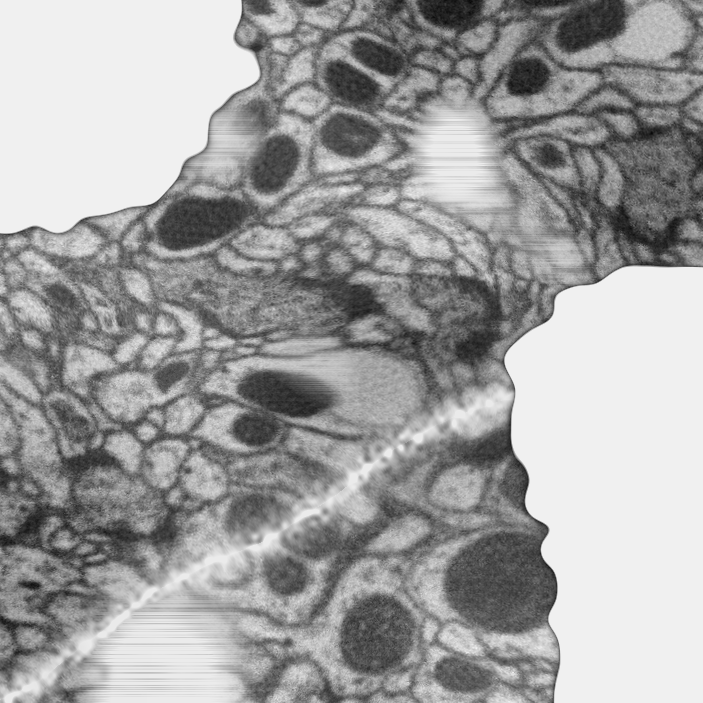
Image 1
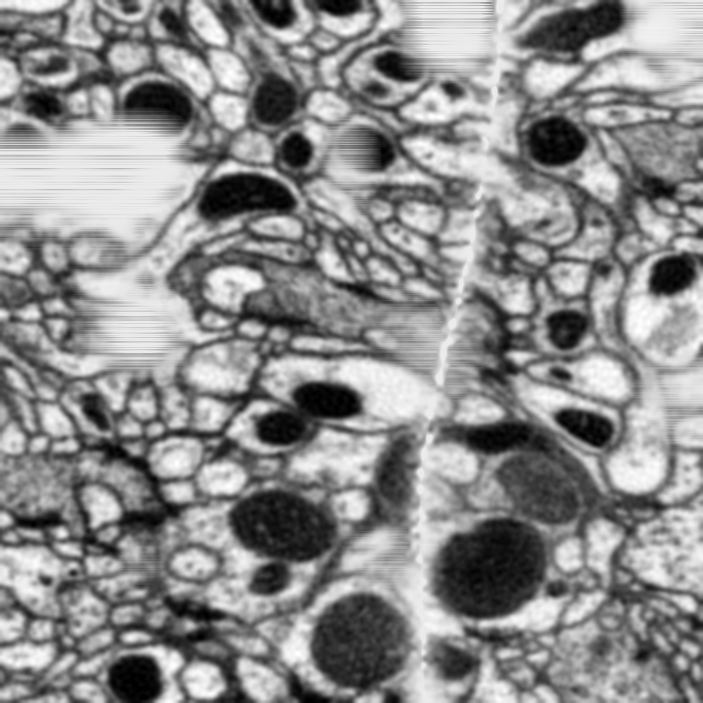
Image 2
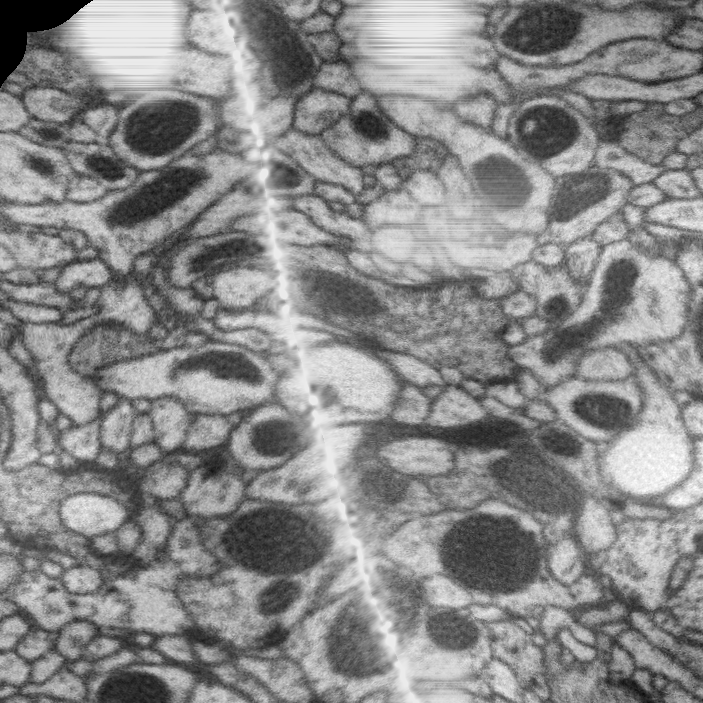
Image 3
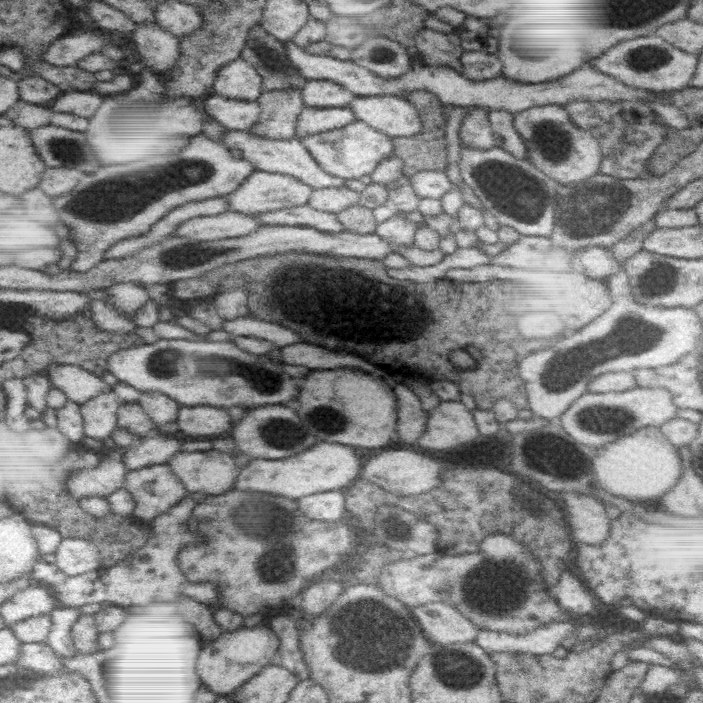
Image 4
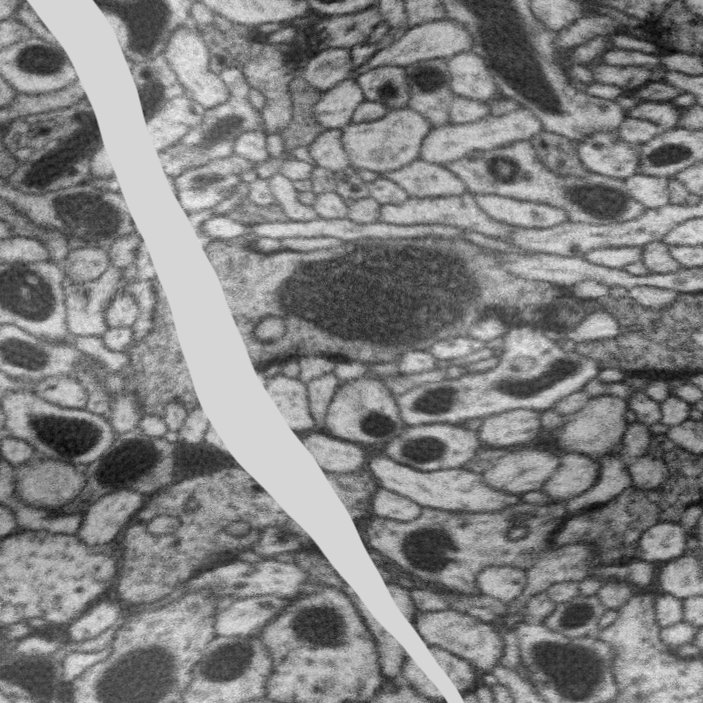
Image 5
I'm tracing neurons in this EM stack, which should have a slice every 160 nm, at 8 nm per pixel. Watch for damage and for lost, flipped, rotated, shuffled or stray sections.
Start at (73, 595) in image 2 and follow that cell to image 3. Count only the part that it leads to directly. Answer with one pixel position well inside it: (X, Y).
(73, 637)

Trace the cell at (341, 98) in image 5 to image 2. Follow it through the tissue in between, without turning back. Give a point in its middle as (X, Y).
(534, 204)

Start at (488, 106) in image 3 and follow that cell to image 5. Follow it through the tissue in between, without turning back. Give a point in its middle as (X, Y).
(249, 146)

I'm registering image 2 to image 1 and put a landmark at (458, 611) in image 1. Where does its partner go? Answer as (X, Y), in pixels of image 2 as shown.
(447, 600)

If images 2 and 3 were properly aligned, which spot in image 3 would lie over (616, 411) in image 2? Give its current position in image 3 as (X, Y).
(624, 396)

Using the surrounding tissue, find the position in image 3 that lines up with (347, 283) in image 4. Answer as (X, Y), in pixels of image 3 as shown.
(339, 273)

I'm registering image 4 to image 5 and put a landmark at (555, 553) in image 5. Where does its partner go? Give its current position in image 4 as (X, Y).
(166, 562)

